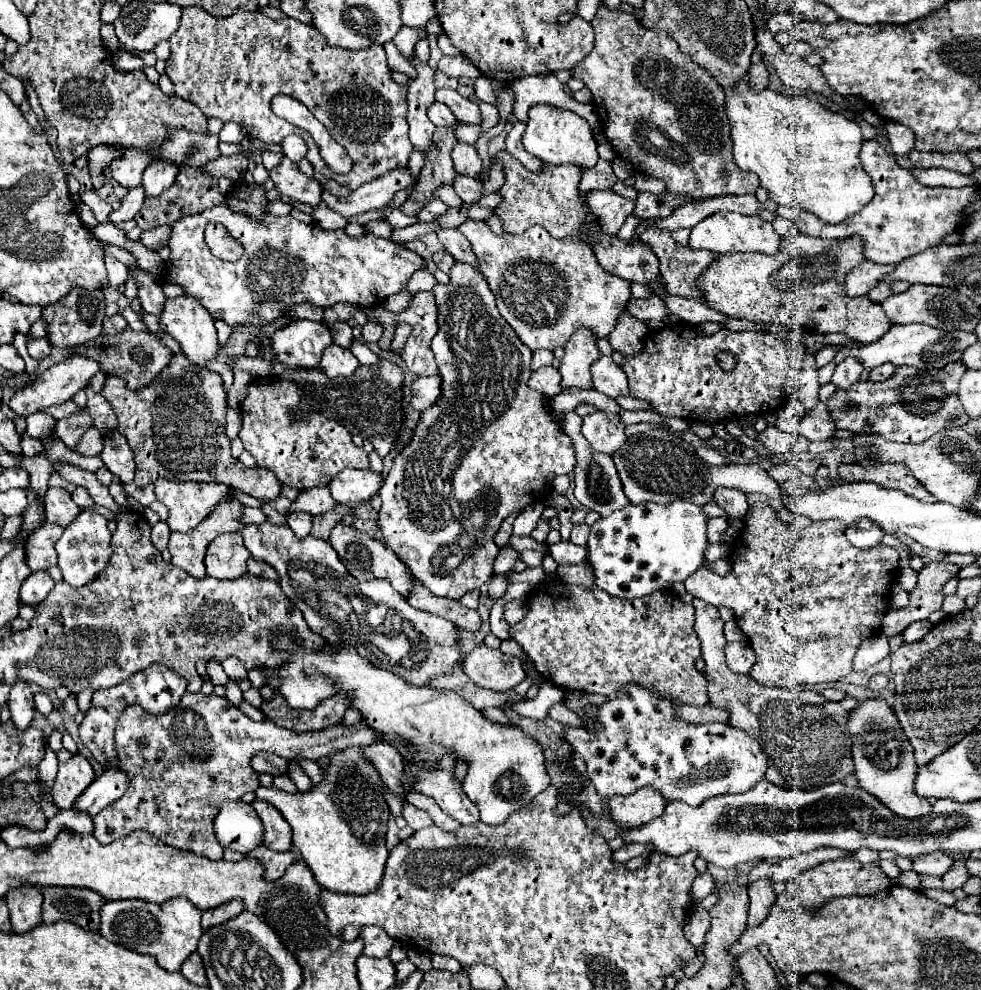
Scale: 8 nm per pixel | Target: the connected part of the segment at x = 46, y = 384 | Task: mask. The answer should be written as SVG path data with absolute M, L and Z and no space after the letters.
M71 356L51 368L47 368L41 376L35 378L33 384L25 386L23 390L17 390L13 394L13 398L9 400L9 408L19 414L19 416L27 416L27 414L33 414L33 412L39 412L39 410L45 410L49 406L55 406L55 404L63 404L67 400L71 400L79 390L85 388L87 380L99 372L99 364L95 364L95 360L87 360L83 356Z

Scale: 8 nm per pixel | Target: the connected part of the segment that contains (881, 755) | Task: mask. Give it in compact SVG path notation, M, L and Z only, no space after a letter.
M885 700L863 702L857 710L851 712L847 728L853 740L853 764L855 764L855 776L859 778L859 786L869 794L873 794L879 802L883 802L895 816L913 820L929 814L931 812L929 800L917 796L913 790L917 768L913 760L913 748L887 702Z

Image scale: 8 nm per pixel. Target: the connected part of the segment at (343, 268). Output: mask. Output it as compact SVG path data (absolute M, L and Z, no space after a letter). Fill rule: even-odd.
M215 206L207 208L199 214L181 216L177 222L171 224L171 236L169 244L171 256L165 264L163 282L179 284L185 292L185 296L195 298L201 302L209 314L215 320L223 320L229 326L263 326L269 322L275 322L277 318L285 316L289 308L295 304L309 302L313 306L333 306L337 302L357 304L357 306L375 306L389 298L391 294L401 292L413 272L427 268L425 260L417 256L415 252L393 244L385 238L377 238L373 234L365 234L361 238L349 238L344 229L323 230L319 226L305 224L291 215L273 216L267 215L263 221L253 220L248 216L235 216L227 206ZM209 222L217 222L225 226L229 236L233 236L243 246L243 256L237 262L223 262L211 254L203 240L203 230Z

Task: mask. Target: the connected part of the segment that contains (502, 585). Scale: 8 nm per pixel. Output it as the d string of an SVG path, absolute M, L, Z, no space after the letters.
M493 574L489 580L489 586L487 586L487 596L489 598L501 598L507 592L509 584L511 582L509 582L509 578L505 578L505 574Z

